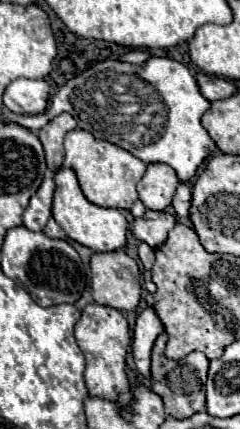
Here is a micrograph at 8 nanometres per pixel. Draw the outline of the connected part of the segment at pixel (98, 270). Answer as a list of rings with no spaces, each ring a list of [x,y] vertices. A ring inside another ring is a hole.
[[[125,251],[93,253],[91,291],[99,305],[133,311],[141,301],[141,271]]]

